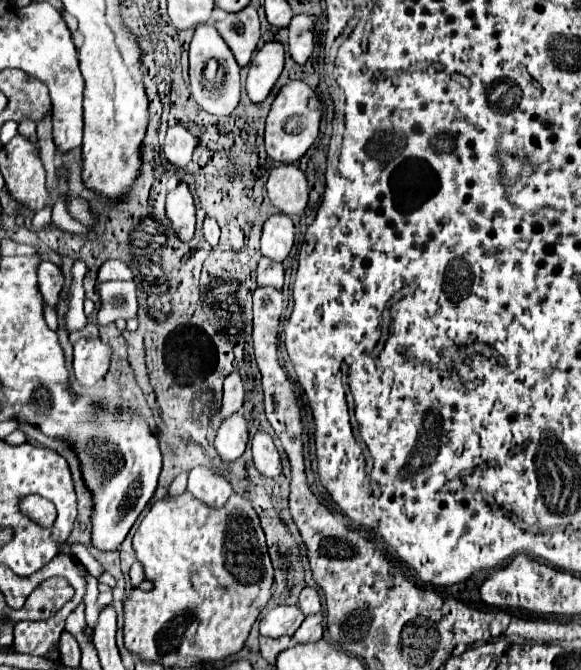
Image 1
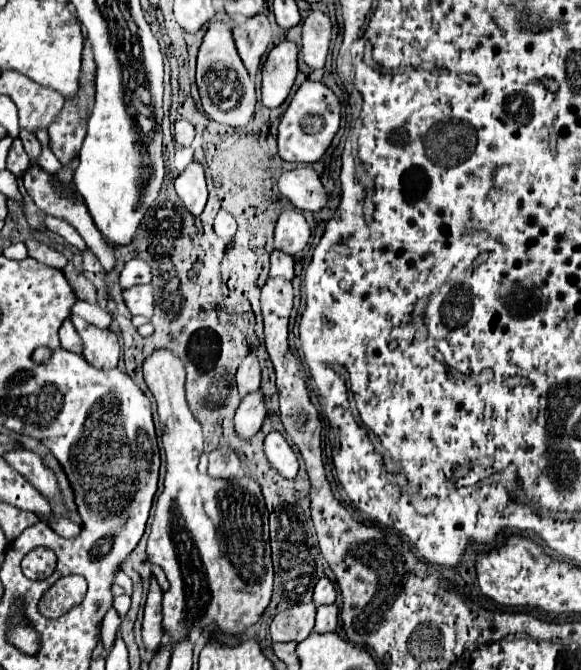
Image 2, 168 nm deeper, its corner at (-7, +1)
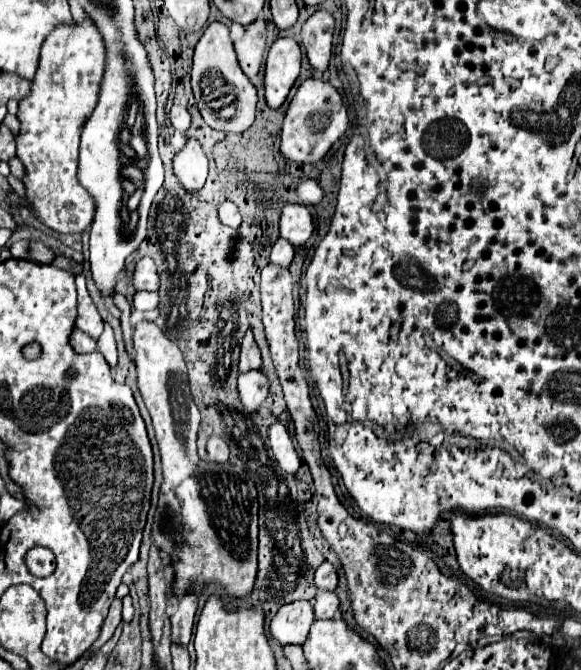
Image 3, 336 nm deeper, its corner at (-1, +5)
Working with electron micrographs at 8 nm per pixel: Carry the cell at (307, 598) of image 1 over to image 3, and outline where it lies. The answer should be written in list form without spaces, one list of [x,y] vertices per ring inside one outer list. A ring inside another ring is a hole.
[[[325,561],[317,567],[315,571],[315,585],[319,589],[325,589],[325,591],[335,591],[337,589],[337,581],[339,581],[339,575],[337,575],[337,569]]]

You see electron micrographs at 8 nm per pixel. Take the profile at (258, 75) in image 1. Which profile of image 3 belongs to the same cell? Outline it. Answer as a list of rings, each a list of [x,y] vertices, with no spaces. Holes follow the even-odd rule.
[[[277,39],[267,55],[265,99],[271,109],[279,109],[301,71],[301,47],[295,39]]]

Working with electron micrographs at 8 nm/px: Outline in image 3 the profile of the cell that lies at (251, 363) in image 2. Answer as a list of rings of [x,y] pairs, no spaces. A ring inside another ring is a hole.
[[[247,329],[243,343],[241,343],[241,361],[239,361],[239,371],[251,371],[251,369],[259,369],[261,367],[261,353],[259,347],[253,339],[253,331]]]

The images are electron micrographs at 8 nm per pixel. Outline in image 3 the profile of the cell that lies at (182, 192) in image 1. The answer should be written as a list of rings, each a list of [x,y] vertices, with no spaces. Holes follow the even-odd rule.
[[[187,139],[185,147],[175,155],[173,169],[189,191],[199,191],[207,179],[207,157],[197,139]]]

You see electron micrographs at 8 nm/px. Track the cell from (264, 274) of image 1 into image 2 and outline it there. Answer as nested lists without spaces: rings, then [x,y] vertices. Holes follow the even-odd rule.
[[[273,251],[271,253],[271,277],[283,277],[287,281],[291,281],[295,277],[293,273],[293,257],[281,251]]]

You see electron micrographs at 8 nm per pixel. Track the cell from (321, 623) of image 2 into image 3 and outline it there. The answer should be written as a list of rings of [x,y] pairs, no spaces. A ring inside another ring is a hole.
[[[319,591],[315,597],[315,617],[333,619],[339,609],[339,597],[335,591]]]

